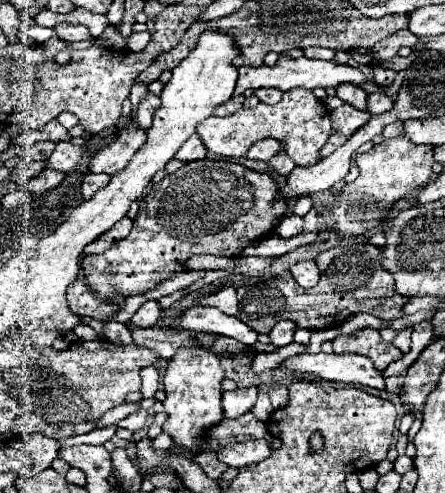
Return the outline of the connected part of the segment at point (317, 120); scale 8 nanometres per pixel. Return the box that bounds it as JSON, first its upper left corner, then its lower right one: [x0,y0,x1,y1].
[197,89,331,165]

